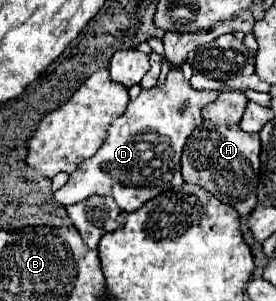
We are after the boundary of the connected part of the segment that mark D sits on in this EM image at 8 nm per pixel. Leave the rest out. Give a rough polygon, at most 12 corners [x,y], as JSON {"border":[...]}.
{"border":[[172,69],[54,193],[130,213],[182,185],[182,149],[218,91]]}

